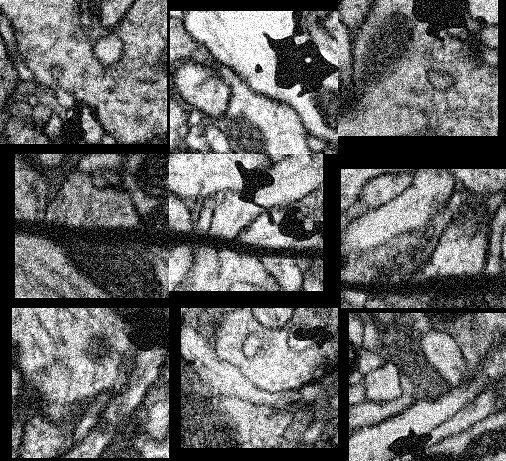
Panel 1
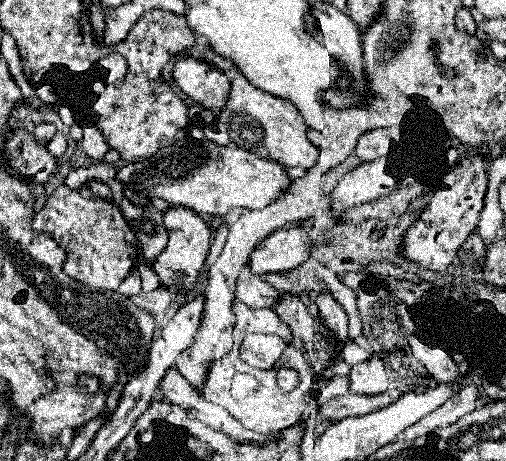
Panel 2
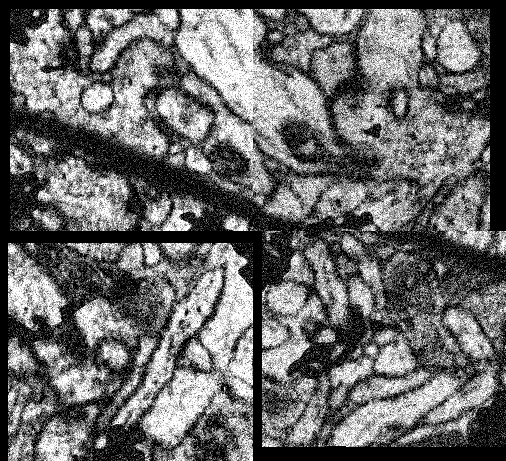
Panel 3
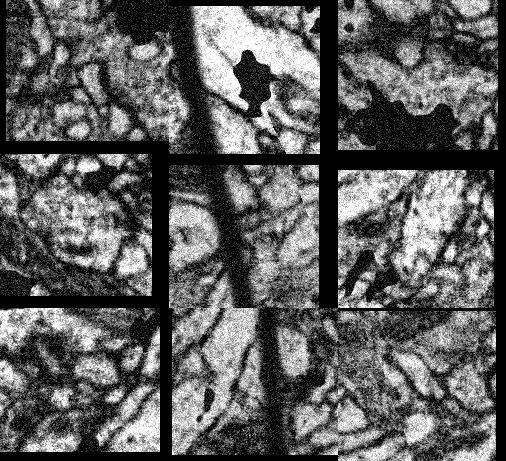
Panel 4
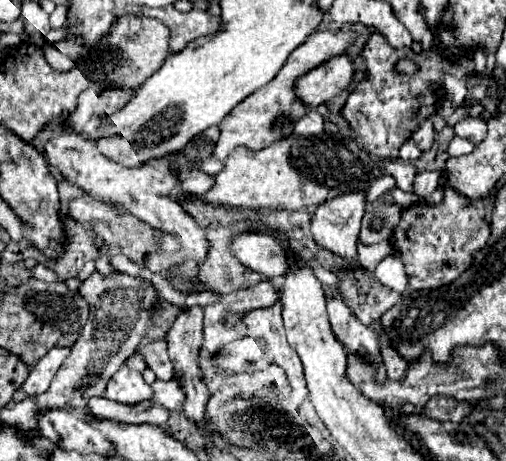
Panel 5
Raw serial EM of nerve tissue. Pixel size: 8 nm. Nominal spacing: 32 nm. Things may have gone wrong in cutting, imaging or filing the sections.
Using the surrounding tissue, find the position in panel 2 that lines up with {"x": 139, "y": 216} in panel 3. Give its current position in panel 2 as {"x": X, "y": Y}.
{"x": 134, "y": 249}

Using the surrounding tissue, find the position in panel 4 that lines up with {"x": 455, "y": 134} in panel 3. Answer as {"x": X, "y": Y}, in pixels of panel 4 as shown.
{"x": 467, "y": 85}

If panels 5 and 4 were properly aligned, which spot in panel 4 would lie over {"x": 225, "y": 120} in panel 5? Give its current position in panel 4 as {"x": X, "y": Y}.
{"x": 248, "y": 127}

